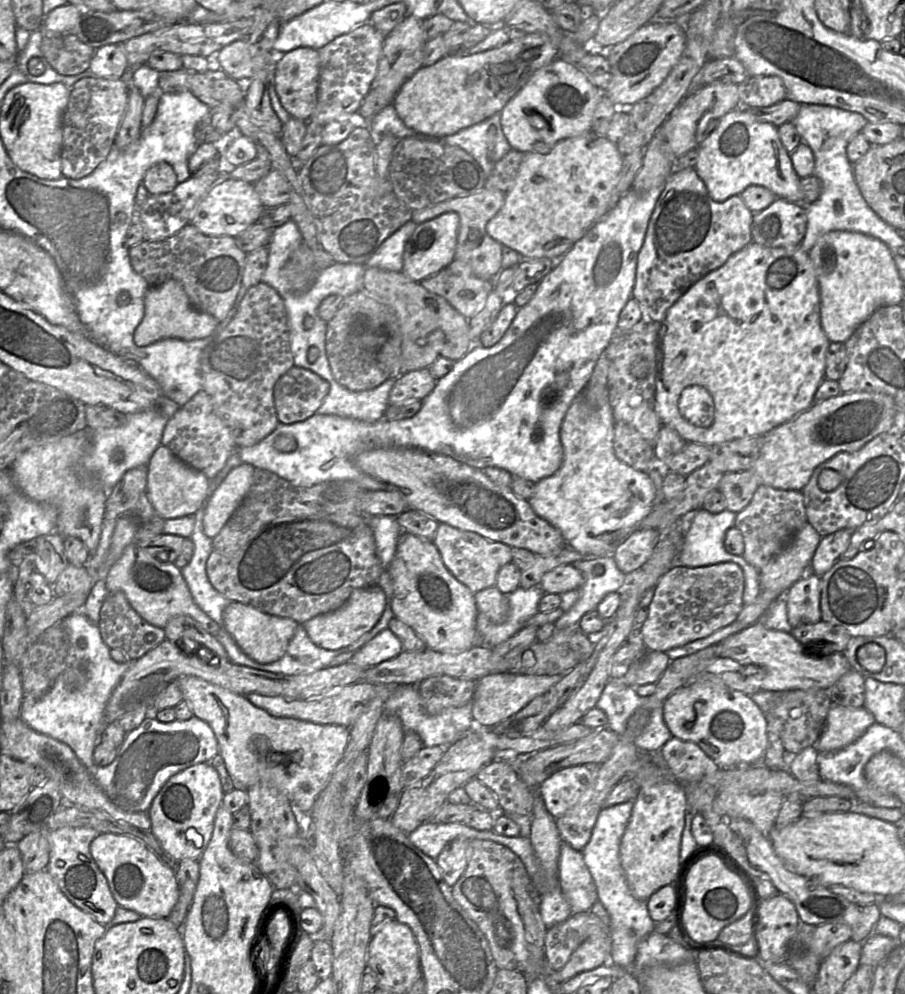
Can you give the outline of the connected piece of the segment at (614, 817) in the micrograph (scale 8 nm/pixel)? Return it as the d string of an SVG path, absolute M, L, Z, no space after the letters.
M634 801L602 808L589 842L582 850L584 861L589 869L598 892L598 900L610 916L609 932L612 941L611 959L615 965L632 969L639 942L656 928L647 909L647 901L634 896L628 886L620 861L620 844L630 817Z

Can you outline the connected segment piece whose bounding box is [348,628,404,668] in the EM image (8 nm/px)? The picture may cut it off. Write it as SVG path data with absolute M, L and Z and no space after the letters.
M387 628L357 650L348 662L368 668L396 657L403 650L400 640Z

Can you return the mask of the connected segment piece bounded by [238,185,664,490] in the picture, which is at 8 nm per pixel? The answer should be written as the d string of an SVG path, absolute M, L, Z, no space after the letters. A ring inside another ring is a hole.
M660 185L651 189L645 194L638 194L631 189L624 193L613 209L611 209L602 219L592 225L592 227L573 245L568 252L566 252L561 258L555 260L554 267L539 282L538 289L532 299L526 305L518 309L516 317L501 340L494 346L488 348L483 347L478 343L474 344L465 356L454 362L454 365L448 374L437 380L435 388L422 401L422 407L420 411L413 417L399 421L391 421L384 418L374 423L368 423L353 418L315 413L313 416L302 422L293 424L283 424L279 422L277 427L259 443L253 446L238 448L238 455L241 461L252 465L255 468L270 471L295 486L307 487L326 481L351 480L356 482L363 490L383 490L384 483L364 474L354 464L354 458L359 453L373 449L419 449L430 453L451 457L458 462L481 470L491 466L498 467L510 472L513 477L521 477L534 483L537 483L541 479L555 474L559 470L563 461L563 446L560 439L560 428L562 421L571 403L588 384L593 369L601 353L609 345L612 337L618 331L617 323L619 315L627 301L632 297L632 291L636 277L638 254L644 242L649 220L654 211L656 202L663 191L663 188L664 185ZM284 434L291 435L295 439L296 449L294 451L279 452L274 448L274 441L276 437L278 435Z

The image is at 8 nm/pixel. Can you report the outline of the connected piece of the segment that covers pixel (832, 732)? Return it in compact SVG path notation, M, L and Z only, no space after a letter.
M832 704L821 734L814 744L818 752L835 752L855 742L876 722L865 707Z

